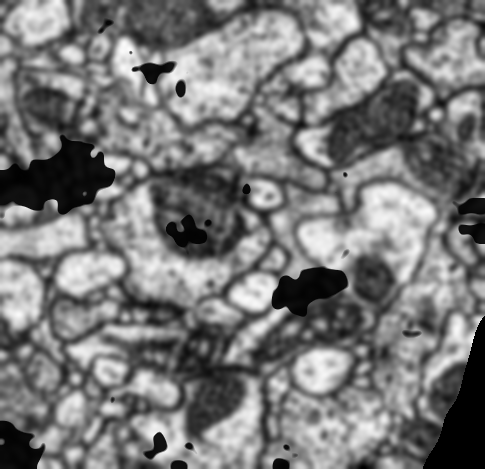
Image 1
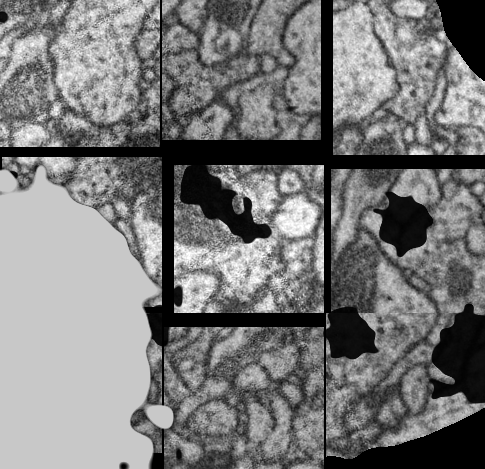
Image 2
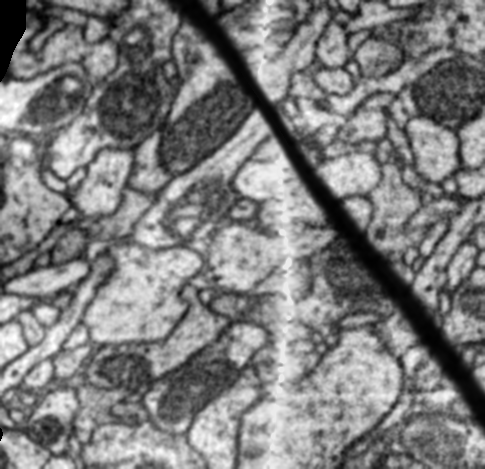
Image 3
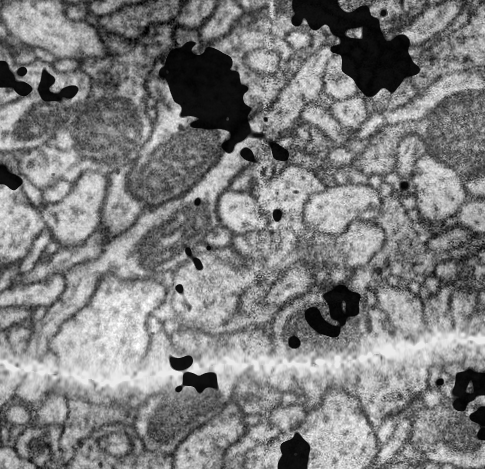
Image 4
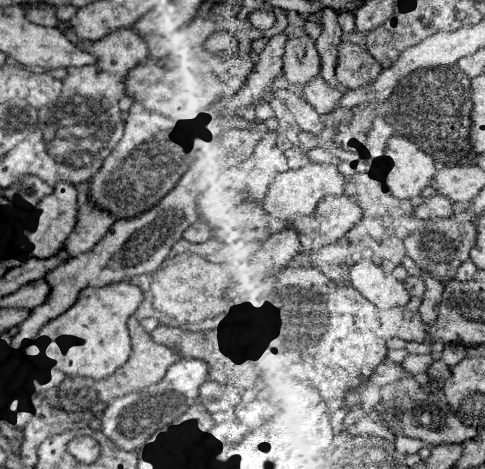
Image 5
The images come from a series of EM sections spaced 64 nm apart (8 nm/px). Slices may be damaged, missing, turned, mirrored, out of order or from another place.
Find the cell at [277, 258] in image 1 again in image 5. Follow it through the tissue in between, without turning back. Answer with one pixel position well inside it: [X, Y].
[199, 233]

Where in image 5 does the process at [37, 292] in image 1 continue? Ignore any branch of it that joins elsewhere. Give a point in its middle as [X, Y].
[409, 169]

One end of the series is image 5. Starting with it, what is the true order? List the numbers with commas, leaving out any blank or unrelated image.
5, 4, 3, 2, 1

